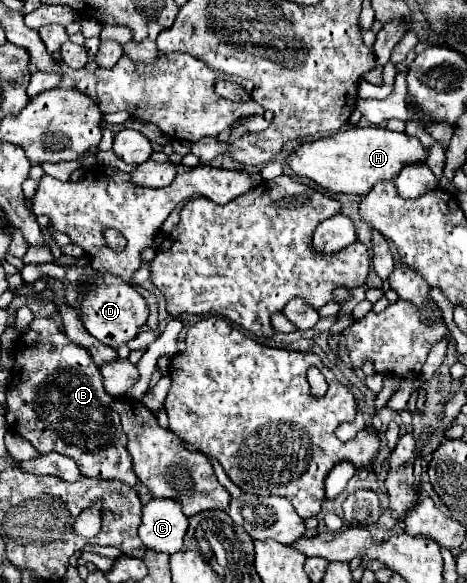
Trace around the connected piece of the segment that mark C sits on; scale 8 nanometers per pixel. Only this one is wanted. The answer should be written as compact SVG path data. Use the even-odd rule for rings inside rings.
M150 500L142 510L142 524L138 536L142 544L156 552L174 554L182 548L184 534L188 530L188 518L174 500Z

